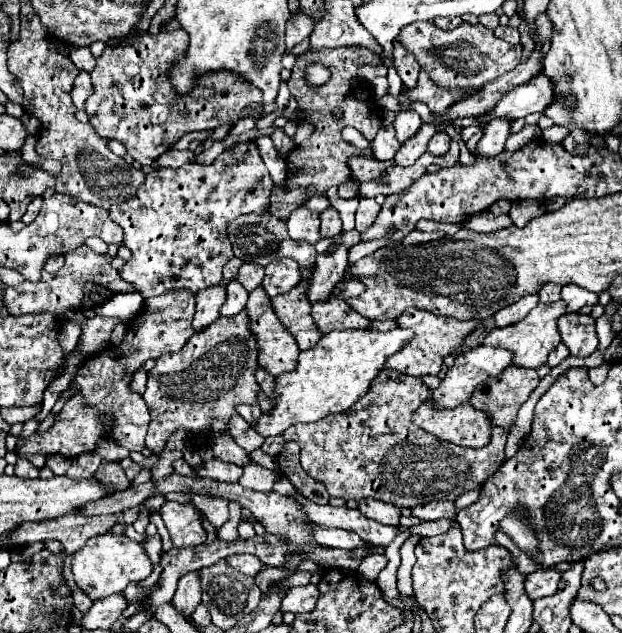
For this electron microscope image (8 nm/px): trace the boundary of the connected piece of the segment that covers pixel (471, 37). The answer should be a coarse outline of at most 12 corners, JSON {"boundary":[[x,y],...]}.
{"boundary":[[432,22],[400,36],[442,88],[480,88],[514,70],[522,44],[482,24]]}

